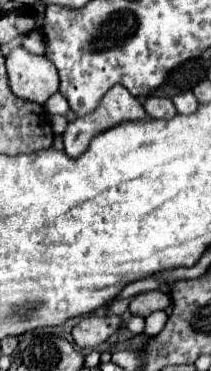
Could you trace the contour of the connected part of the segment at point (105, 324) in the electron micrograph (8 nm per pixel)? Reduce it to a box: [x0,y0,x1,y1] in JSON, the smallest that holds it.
[73,316,121,348]

